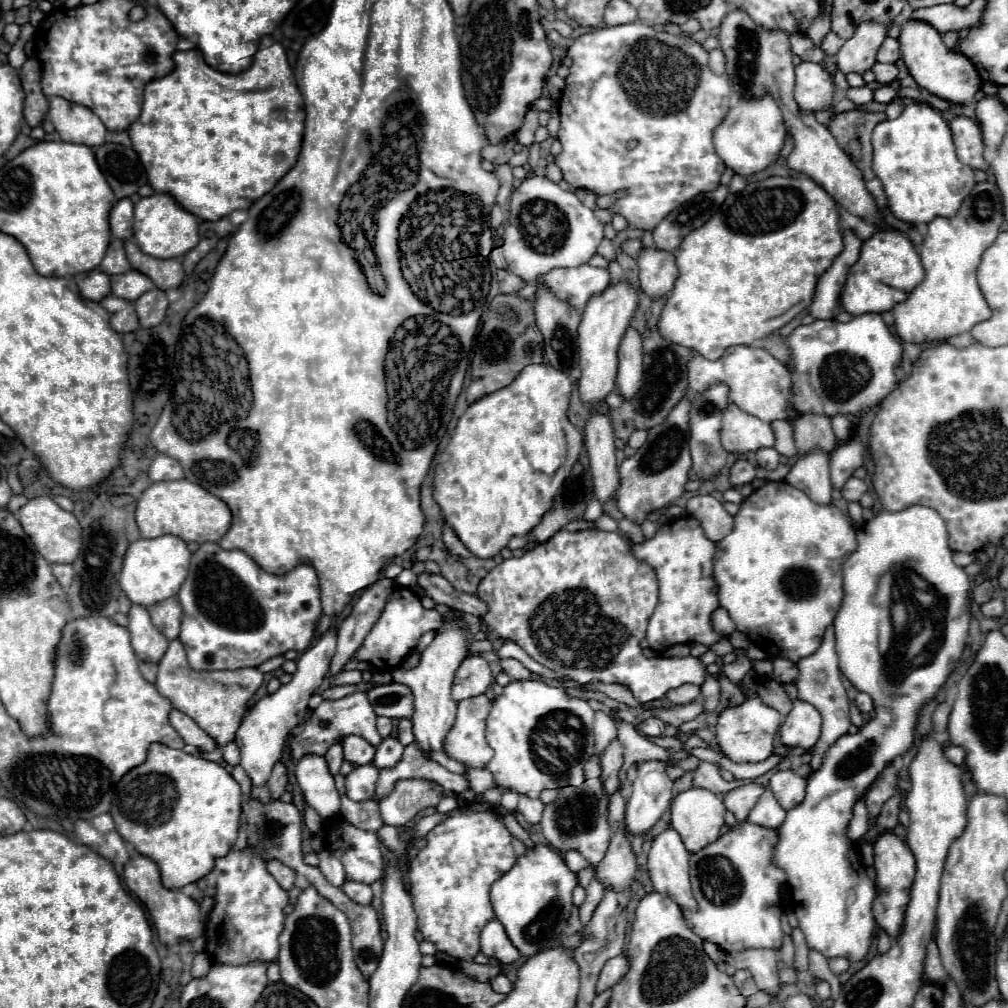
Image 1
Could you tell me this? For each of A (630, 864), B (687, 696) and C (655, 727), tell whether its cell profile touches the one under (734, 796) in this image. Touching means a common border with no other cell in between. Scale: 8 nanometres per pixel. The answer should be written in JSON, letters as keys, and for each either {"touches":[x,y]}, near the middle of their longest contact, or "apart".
{"A":"apart","B":"apart","C":"apart"}

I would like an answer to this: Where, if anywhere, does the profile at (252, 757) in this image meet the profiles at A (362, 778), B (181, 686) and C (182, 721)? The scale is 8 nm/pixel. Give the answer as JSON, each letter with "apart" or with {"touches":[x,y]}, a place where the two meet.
{"A":"apart","B":{"touches":[242,721]},"C":"apart"}

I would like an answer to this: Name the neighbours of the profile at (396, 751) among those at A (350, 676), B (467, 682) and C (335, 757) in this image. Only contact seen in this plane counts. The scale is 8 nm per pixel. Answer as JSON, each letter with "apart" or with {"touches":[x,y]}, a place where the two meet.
{"A":"apart","B":"apart","C":"apart"}

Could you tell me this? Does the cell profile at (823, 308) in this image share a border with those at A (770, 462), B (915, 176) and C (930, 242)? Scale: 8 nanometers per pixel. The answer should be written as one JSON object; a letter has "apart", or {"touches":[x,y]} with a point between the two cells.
{"A":"apart","B":"apart","C":"apart"}

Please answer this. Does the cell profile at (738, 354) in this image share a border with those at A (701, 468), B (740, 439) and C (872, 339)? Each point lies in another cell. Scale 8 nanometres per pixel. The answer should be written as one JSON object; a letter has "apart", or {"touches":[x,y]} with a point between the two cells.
{"A":{"touches":[715,385]},"B":{"touches":[749,413]},"C":{"touches":[789,391]}}

